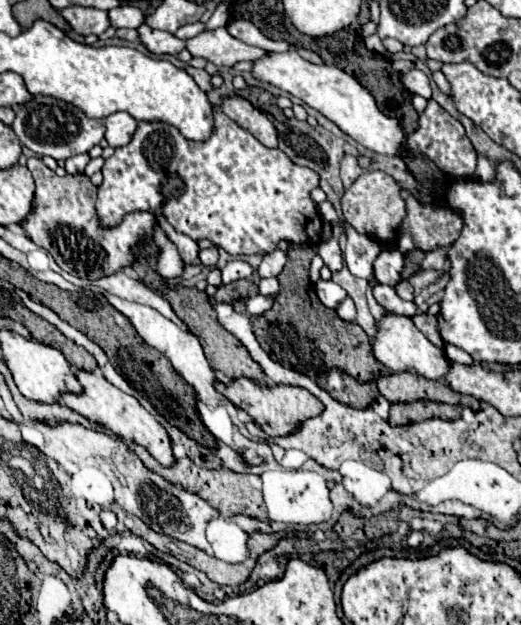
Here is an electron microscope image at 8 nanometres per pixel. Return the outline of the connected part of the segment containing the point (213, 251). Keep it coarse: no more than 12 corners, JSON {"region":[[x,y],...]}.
{"region":[[212,245],[200,251],[200,261],[214,267],[218,261],[218,247]]}

